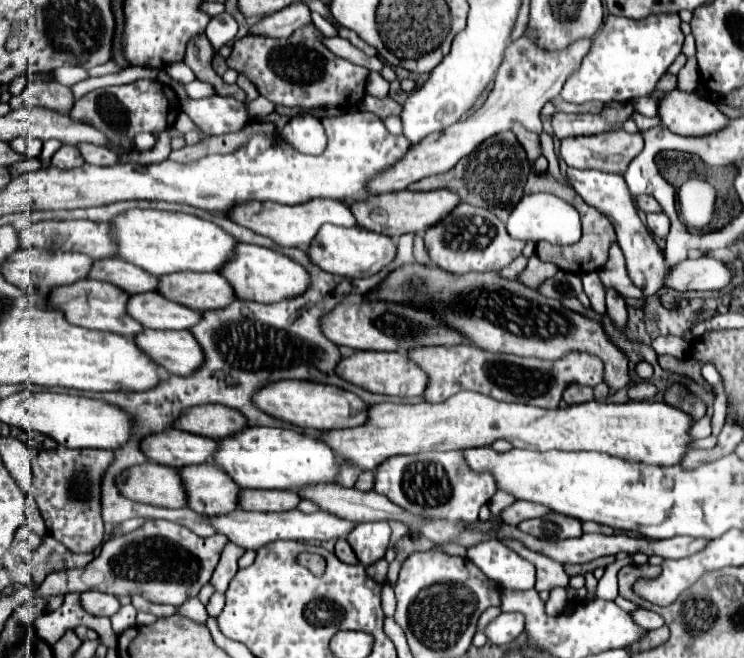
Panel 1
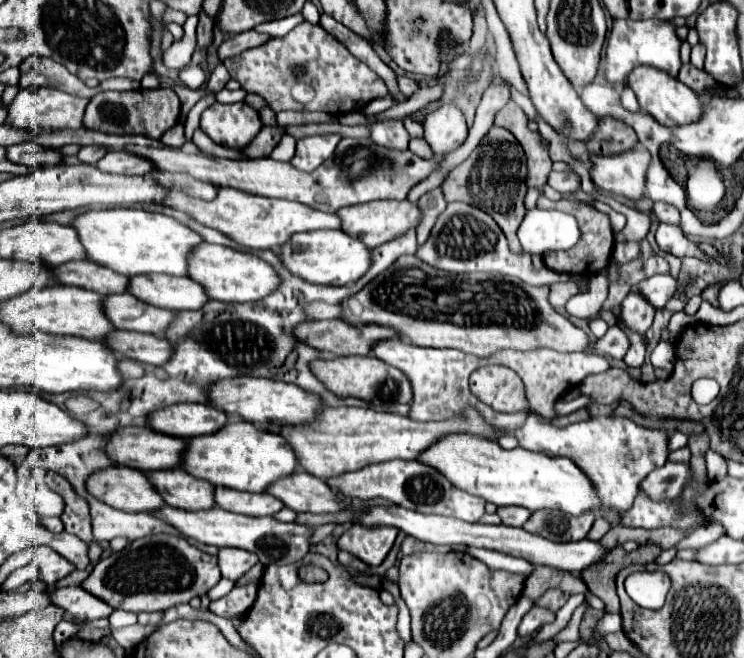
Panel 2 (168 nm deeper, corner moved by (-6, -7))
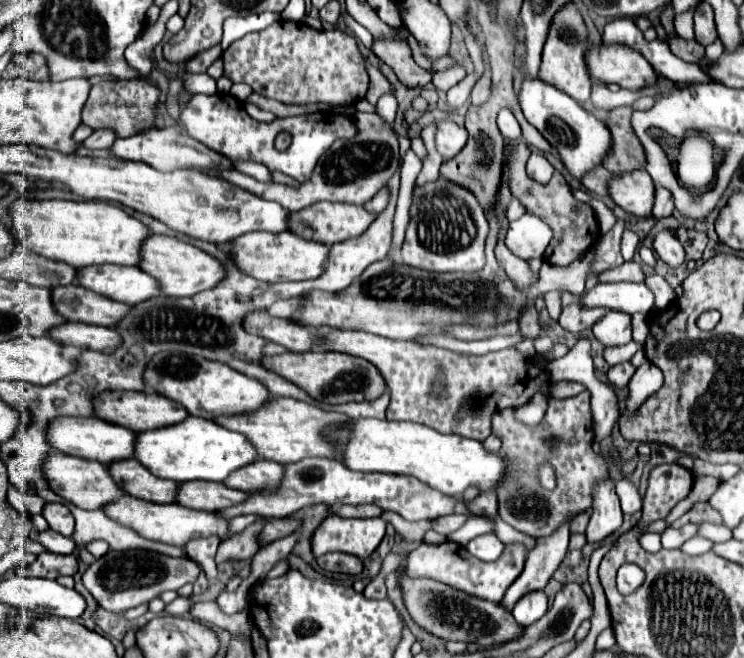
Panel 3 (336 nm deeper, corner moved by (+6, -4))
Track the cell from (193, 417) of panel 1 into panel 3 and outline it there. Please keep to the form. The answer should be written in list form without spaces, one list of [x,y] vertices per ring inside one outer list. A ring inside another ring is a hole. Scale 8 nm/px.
[[[102,392],[98,400],[94,400],[94,416],[108,420],[112,424],[124,426],[132,432],[146,432],[146,430],[156,430],[156,428],[176,424],[184,420],[188,412],[180,404],[154,392],[148,392],[148,394],[146,392]]]

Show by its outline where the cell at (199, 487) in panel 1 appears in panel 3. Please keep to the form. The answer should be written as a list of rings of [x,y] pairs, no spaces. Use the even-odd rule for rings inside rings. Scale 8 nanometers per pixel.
[[[134,458],[108,464],[108,472],[112,480],[134,498],[142,498],[142,500],[156,502],[156,504],[174,502],[176,482],[156,478]]]

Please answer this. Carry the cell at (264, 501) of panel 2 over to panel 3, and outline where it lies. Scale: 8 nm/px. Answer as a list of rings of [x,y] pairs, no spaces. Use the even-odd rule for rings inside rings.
[[[192,480],[192,482],[180,482],[176,490],[176,504],[192,508],[192,510],[206,510],[216,512],[222,508],[228,508],[232,504],[238,504],[246,498],[244,492],[232,490],[224,486],[222,482],[206,482],[206,480]]]

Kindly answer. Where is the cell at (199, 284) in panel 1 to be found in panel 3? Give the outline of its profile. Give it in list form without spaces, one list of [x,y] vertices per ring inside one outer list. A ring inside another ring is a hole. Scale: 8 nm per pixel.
[[[86,266],[76,270],[76,284],[128,306],[162,294],[158,282],[138,266]]]

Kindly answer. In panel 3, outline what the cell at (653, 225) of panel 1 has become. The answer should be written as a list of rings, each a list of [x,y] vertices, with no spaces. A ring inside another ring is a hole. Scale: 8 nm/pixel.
[[[658,232],[656,240],[654,240],[654,250],[670,268],[678,268],[684,264],[686,252],[684,252],[682,244],[670,232]]]

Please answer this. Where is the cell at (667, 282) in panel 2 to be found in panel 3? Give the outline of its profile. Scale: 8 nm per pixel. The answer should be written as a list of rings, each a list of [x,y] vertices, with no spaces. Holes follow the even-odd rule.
[[[644,282],[596,284],[580,296],[580,308],[606,308],[626,314],[648,314],[648,304],[654,304],[654,296]]]

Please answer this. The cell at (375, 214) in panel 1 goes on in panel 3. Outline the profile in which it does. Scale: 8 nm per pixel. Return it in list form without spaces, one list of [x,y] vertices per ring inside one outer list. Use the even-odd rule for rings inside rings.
[[[320,202],[304,208],[302,212],[292,212],[288,216],[288,230],[296,232],[298,236],[306,240],[314,240],[326,246],[332,246],[336,242],[360,236],[370,224],[372,224],[372,214],[364,212],[362,206],[356,204],[334,204],[334,202]]]

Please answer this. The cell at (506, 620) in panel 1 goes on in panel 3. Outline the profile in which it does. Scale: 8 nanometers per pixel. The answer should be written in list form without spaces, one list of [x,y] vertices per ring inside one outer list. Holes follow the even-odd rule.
[[[542,590],[536,592],[528,592],[528,596],[522,596],[516,602],[516,608],[512,608],[514,618],[518,620],[518,624],[522,626],[530,626],[536,620],[540,620],[548,610],[548,596]]]

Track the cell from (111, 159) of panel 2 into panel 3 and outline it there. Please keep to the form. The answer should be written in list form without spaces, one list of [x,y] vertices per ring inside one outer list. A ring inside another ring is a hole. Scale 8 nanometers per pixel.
[[[170,126],[164,130],[148,128],[130,138],[118,138],[112,144],[112,156],[122,160],[140,160],[160,172],[172,172],[176,168],[200,168],[200,170],[232,170],[234,168],[234,164],[226,156],[220,156],[218,152],[212,152],[198,140],[190,138],[186,132],[182,132],[180,126]]]

